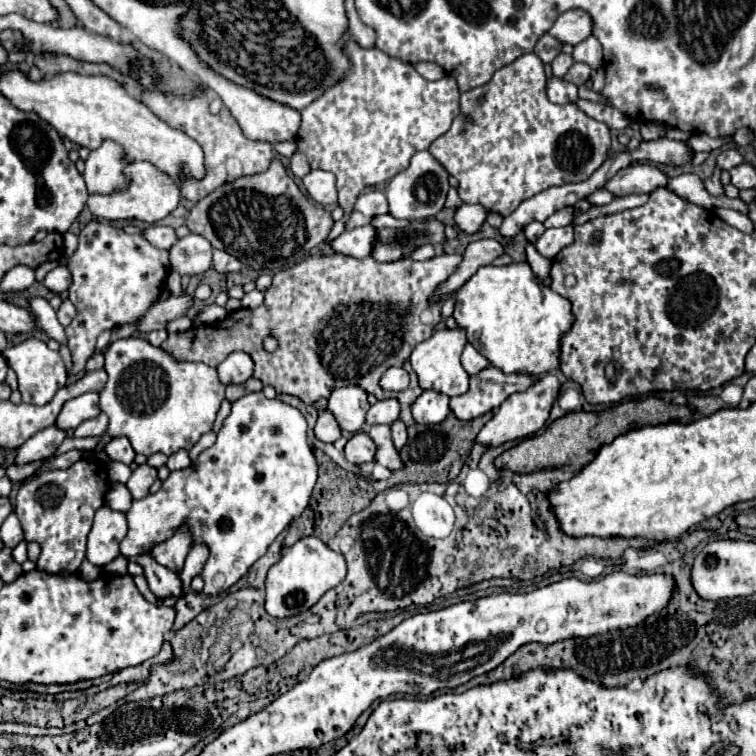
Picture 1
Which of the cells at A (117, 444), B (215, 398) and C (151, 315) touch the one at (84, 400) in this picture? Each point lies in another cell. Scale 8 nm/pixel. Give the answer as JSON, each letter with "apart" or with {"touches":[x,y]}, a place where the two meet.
{"A":"apart","B":{"touches":[98,402]},"C":"apart"}

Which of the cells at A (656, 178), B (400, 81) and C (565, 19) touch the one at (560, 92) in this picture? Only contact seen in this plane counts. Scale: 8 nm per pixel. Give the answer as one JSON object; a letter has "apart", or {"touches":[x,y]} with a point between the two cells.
{"A":"apart","B":"apart","C":"apart"}

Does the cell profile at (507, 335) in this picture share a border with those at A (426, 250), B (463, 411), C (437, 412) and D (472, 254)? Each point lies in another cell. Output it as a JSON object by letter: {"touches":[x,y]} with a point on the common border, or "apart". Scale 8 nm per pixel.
{"A":"apart","B":{"touches":[512,372]},"C":"apart","D":{"touches":[471,276]}}

